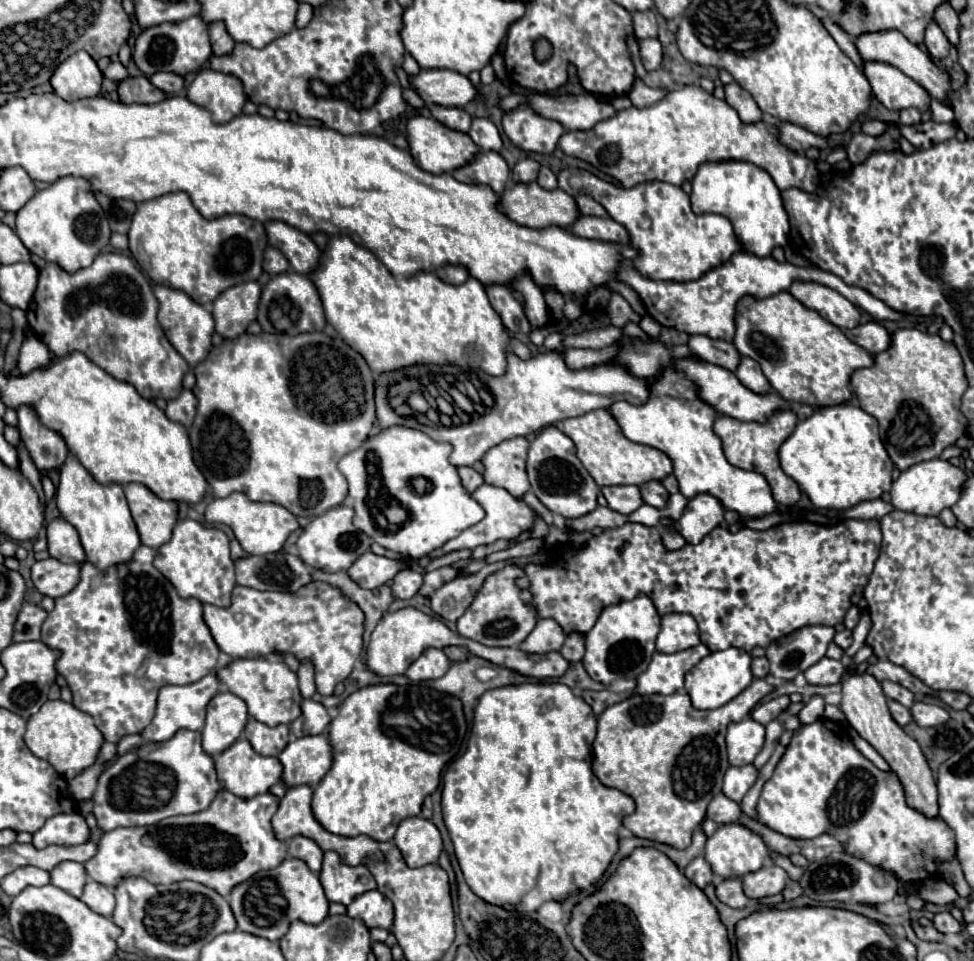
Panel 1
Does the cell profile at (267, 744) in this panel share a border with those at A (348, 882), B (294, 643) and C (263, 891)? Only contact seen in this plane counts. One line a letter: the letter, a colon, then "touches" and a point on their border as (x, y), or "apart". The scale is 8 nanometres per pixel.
A: apart
B: apart
C: apart

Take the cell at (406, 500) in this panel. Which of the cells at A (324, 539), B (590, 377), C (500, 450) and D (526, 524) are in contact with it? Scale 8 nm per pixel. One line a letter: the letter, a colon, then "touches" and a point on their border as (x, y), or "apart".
A: touches (356, 525)
B: touches (428, 436)
C: apart
D: touches (465, 528)

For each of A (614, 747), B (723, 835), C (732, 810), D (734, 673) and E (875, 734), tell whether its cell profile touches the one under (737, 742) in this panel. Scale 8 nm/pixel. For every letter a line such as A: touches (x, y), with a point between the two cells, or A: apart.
A: touches (725, 736)
B: apart
C: apart
D: apart
E: apart

